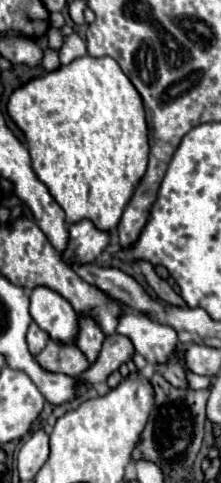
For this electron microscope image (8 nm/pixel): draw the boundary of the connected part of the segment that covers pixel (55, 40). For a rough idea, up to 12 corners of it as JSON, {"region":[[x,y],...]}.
{"region":[[56,27],[48,31],[48,47],[60,51],[64,43],[62,31]]}

